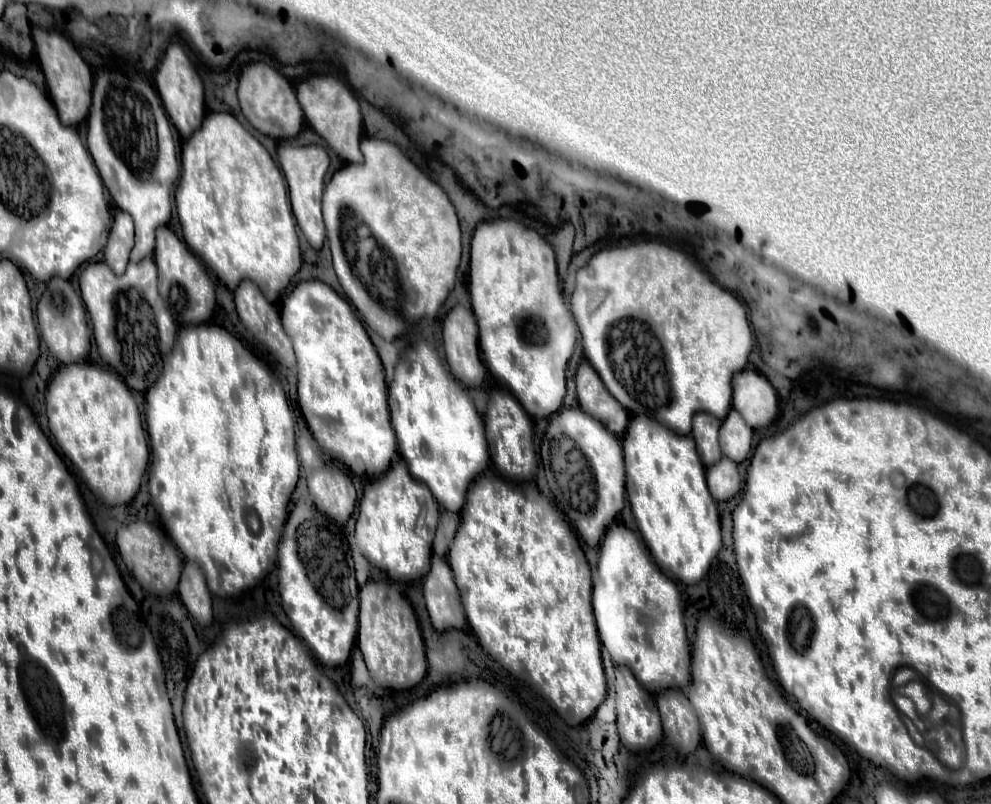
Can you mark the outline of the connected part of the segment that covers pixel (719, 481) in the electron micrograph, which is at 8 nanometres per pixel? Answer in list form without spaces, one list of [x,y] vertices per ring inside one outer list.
[[[723,457],[721,461],[717,461],[717,465],[707,467],[707,485],[715,501],[727,501],[741,487],[737,465],[733,465],[729,457]]]

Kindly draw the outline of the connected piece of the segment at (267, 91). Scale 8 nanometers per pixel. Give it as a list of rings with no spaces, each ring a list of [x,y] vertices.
[[[261,61],[251,63],[243,69],[239,77],[239,105],[255,129],[275,139],[291,139],[303,125],[303,111],[291,83],[277,69]]]

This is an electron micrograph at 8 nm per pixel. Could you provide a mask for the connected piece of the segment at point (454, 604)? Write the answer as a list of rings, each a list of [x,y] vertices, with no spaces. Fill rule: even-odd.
[[[433,555],[431,569],[423,577],[423,595],[431,623],[437,631],[445,631],[447,627],[463,629],[467,625],[453,571],[445,557]]]

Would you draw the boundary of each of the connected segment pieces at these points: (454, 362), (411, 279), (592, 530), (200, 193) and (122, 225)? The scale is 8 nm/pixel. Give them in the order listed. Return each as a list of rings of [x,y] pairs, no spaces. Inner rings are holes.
[[[459,303],[449,311],[443,321],[443,343],[451,373],[467,387],[479,387],[487,369],[479,357],[477,321],[471,309]]]
[[[363,137],[361,151],[365,155],[361,165],[343,165],[327,183],[323,193],[323,217],[333,267],[345,295],[369,329],[385,339],[395,339],[403,335],[411,323],[423,317],[433,319],[445,303],[455,285],[461,259],[461,229],[447,193],[395,143]],[[347,213],[361,219],[387,253],[345,253],[341,221]]]
[[[567,407],[551,417],[541,455],[559,509],[575,523],[585,543],[595,547],[625,505],[625,465],[619,439],[581,407]]]
[[[209,113],[201,129],[197,129],[183,145],[181,165],[183,171],[175,191],[175,203],[187,245],[231,291],[241,279],[251,279],[269,301],[275,301],[291,277],[299,271],[301,251],[295,217],[289,209],[287,183],[269,151],[233,115]]]
[[[117,211],[113,217],[109,241],[105,247],[105,263],[117,275],[125,273],[131,249],[133,249],[133,219],[125,211]]]

